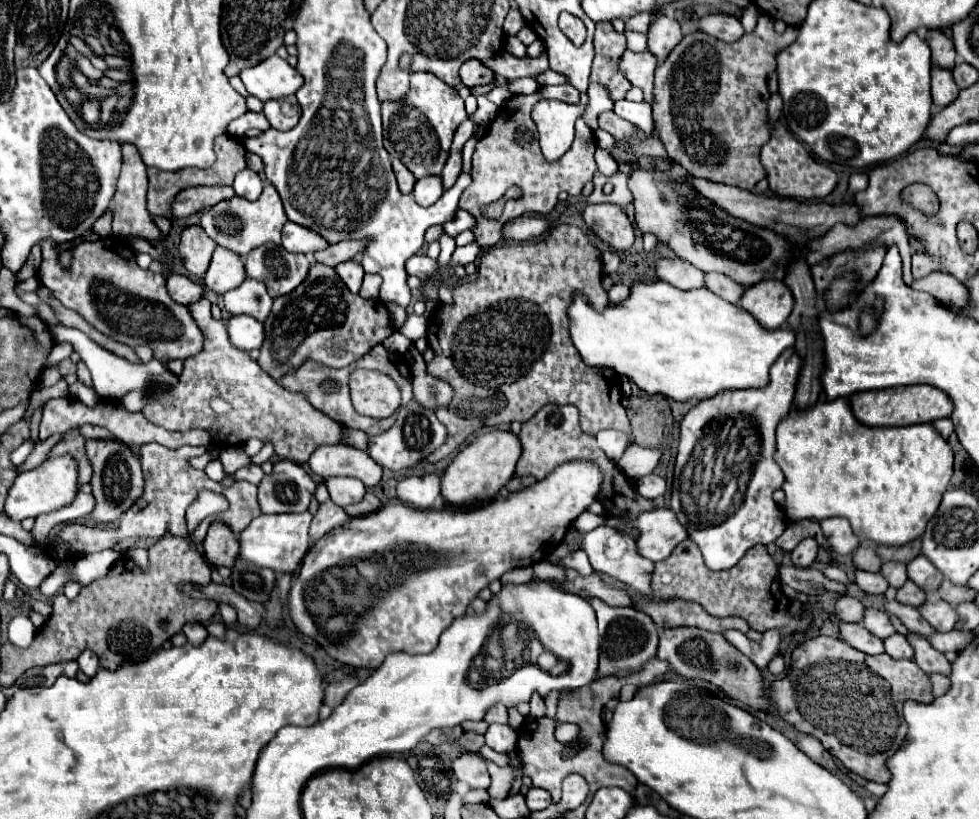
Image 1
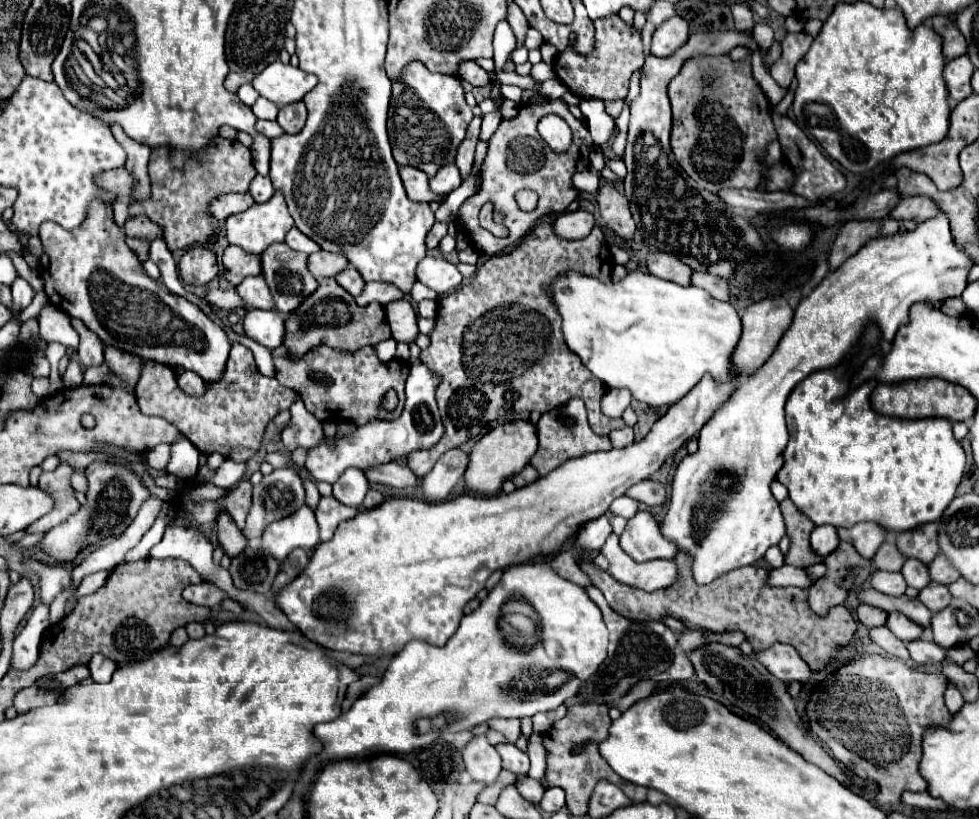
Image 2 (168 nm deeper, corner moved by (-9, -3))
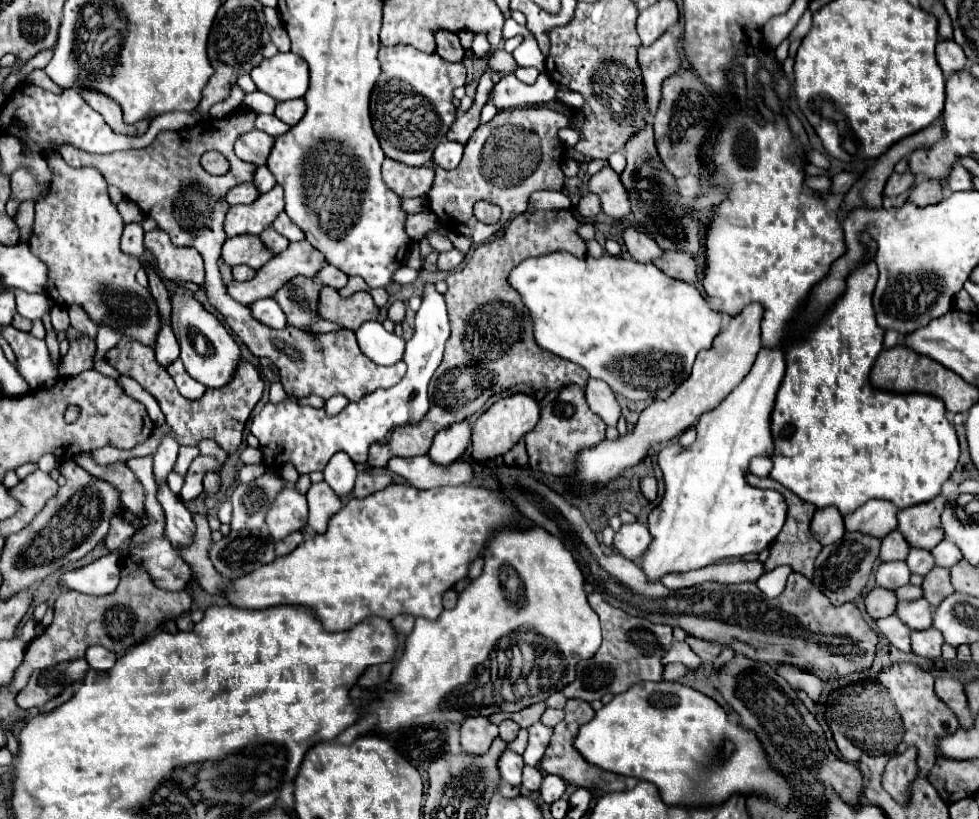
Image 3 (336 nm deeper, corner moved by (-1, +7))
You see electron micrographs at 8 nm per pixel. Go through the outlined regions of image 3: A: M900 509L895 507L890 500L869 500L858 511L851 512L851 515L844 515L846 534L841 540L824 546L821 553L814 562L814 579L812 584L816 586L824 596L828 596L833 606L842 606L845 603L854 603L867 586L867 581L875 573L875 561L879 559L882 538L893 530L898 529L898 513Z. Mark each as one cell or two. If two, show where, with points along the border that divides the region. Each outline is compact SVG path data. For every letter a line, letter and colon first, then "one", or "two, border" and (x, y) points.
A: two, border (846, 532), (858, 530), (881, 539)

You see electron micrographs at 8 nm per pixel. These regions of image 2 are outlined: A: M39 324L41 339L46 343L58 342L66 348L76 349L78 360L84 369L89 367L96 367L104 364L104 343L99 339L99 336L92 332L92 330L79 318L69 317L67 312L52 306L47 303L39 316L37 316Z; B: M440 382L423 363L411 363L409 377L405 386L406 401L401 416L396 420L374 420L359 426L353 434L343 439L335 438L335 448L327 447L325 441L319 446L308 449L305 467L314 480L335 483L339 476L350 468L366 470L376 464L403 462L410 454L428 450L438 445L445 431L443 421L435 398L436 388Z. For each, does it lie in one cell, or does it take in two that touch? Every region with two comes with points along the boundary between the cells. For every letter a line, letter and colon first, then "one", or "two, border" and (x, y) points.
A: two, border (70, 317), (70, 324), (79, 337), (76, 349)
B: one

